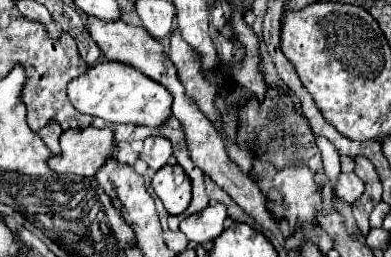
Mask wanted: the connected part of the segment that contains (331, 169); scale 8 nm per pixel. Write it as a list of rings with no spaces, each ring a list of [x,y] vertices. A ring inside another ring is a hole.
[[[316,138],[316,142],[318,142],[318,148],[320,148],[320,152],[322,152],[324,172],[326,172],[326,176],[330,178],[330,182],[332,182],[332,186],[334,186],[334,184],[336,184],[336,178],[338,178],[338,174],[340,174],[340,154],[338,154],[336,146],[330,144],[328,138]]]

